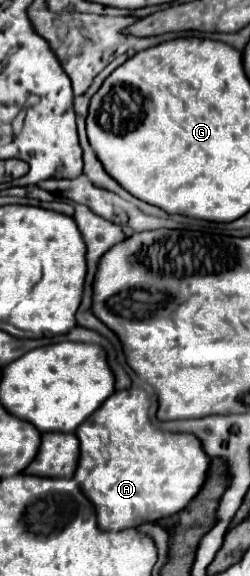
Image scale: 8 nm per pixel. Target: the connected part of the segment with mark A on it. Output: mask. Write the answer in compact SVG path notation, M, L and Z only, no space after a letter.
M118 390L76 430L80 460L74 478L94 504L102 530L110 530L114 524L116 530L136 528L184 510L206 478L210 460L196 436L158 430L148 418L148 408L144 390Z

